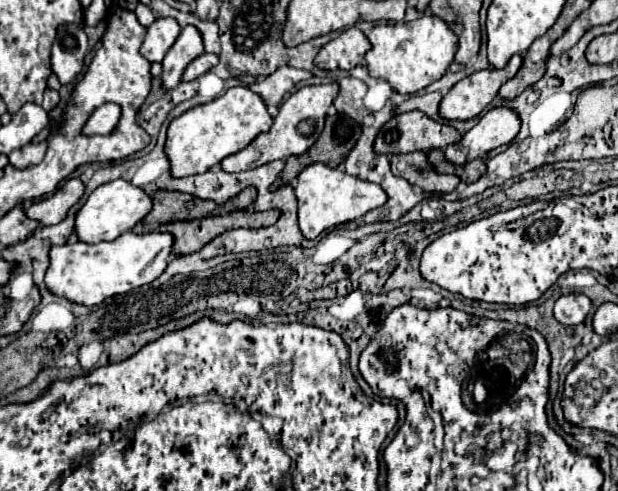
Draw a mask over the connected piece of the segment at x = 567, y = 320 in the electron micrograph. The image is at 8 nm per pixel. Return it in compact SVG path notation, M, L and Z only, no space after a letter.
M569 293L557 299L555 319L563 325L579 325L591 311L591 299L583 293Z

